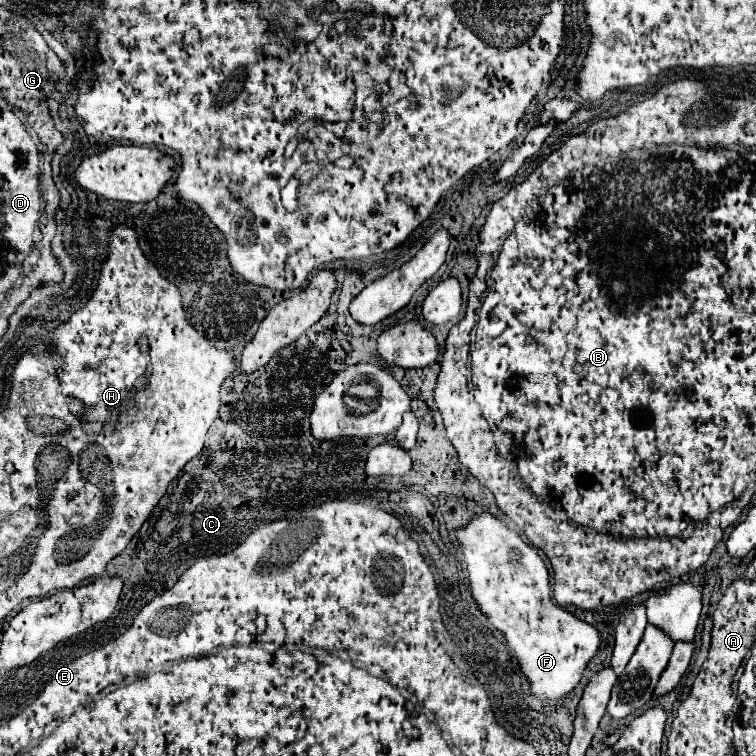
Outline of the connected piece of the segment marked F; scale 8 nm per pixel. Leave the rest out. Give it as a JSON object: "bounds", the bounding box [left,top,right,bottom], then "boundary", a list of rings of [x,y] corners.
{"bounds":[457,512,601,702],"boundary":[[[481,512],[471,520],[467,528],[457,530],[457,542],[461,544],[461,550],[465,554],[471,588],[479,602],[479,608],[491,618],[493,626],[497,626],[499,632],[507,636],[509,648],[517,654],[521,670],[531,682],[533,696],[551,702],[569,694],[579,684],[587,662],[599,650],[601,644],[599,632],[591,624],[579,620],[571,612],[567,612],[565,608],[553,602],[549,588],[549,572],[537,550],[529,546],[529,542],[525,542],[515,530],[509,530],[503,522],[499,522],[491,514]]]}

